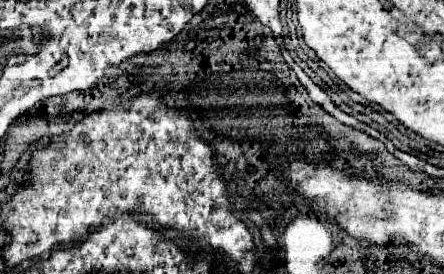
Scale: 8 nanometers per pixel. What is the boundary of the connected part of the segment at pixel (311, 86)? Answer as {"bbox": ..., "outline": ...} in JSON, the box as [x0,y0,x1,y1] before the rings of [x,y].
{"bbox":[299,71,351,125],"outline":[[[299,71],[299,77],[301,77],[301,83],[303,83],[303,87],[309,91],[309,97],[317,103],[317,105],[321,105],[327,113],[331,113],[337,121],[341,121],[341,123],[345,123],[345,125],[351,125],[351,115],[347,115],[347,113],[343,113],[331,99],[329,99],[329,95],[319,87],[319,85],[315,85],[309,77],[307,79],[303,79],[303,75],[301,75],[301,71]]]}

